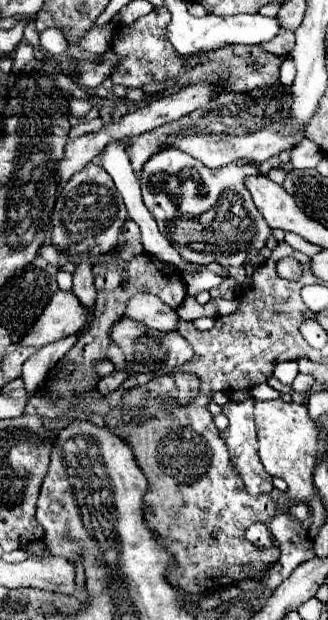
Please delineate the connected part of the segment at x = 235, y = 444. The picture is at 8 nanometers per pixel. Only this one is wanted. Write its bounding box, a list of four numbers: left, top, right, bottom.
[221,398,273,494]

